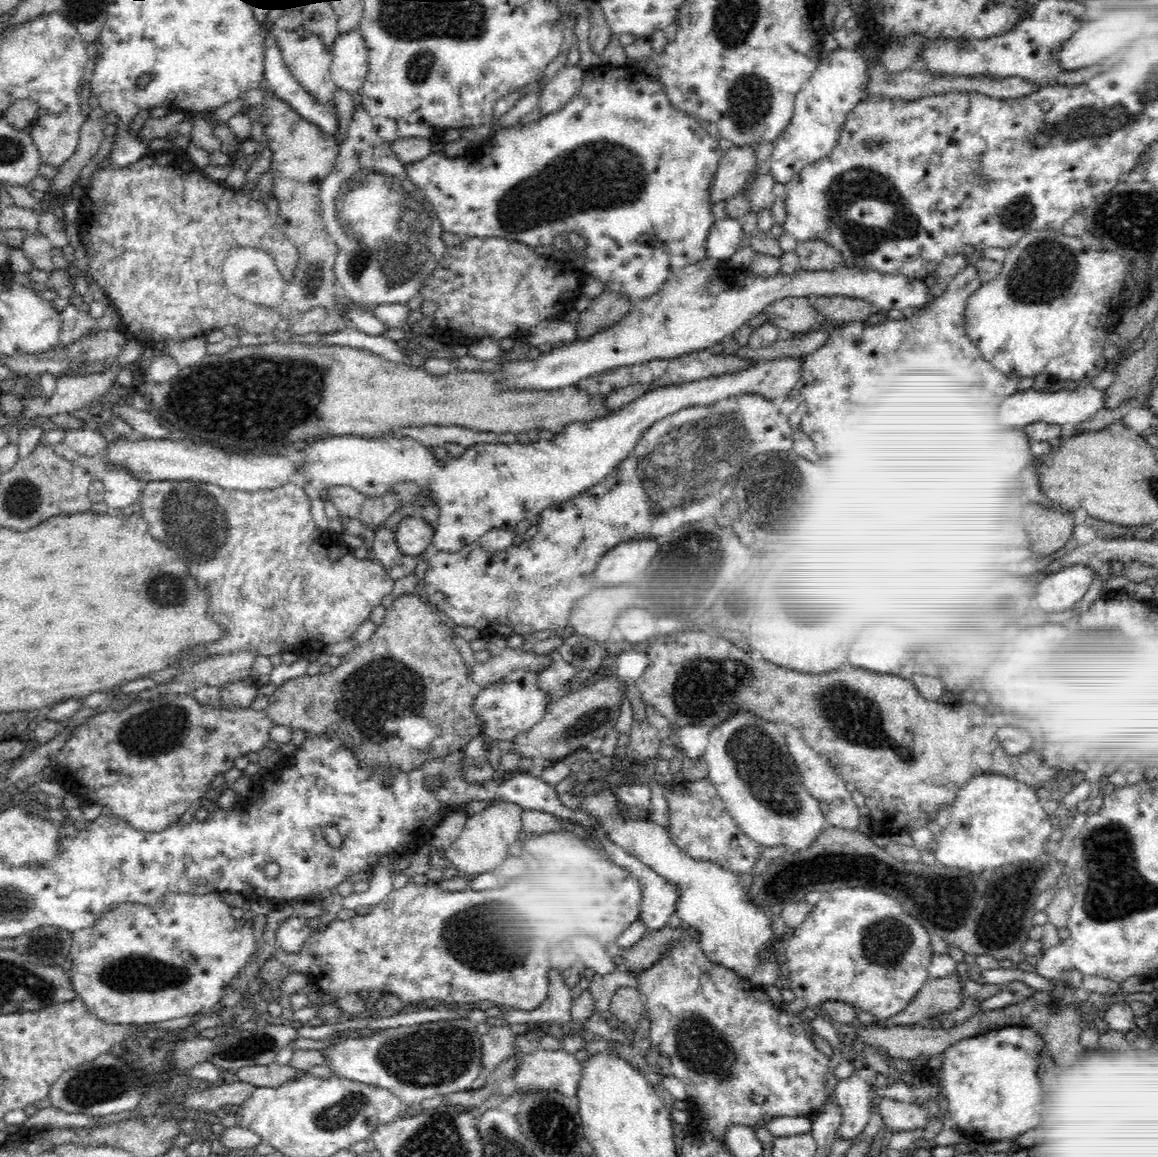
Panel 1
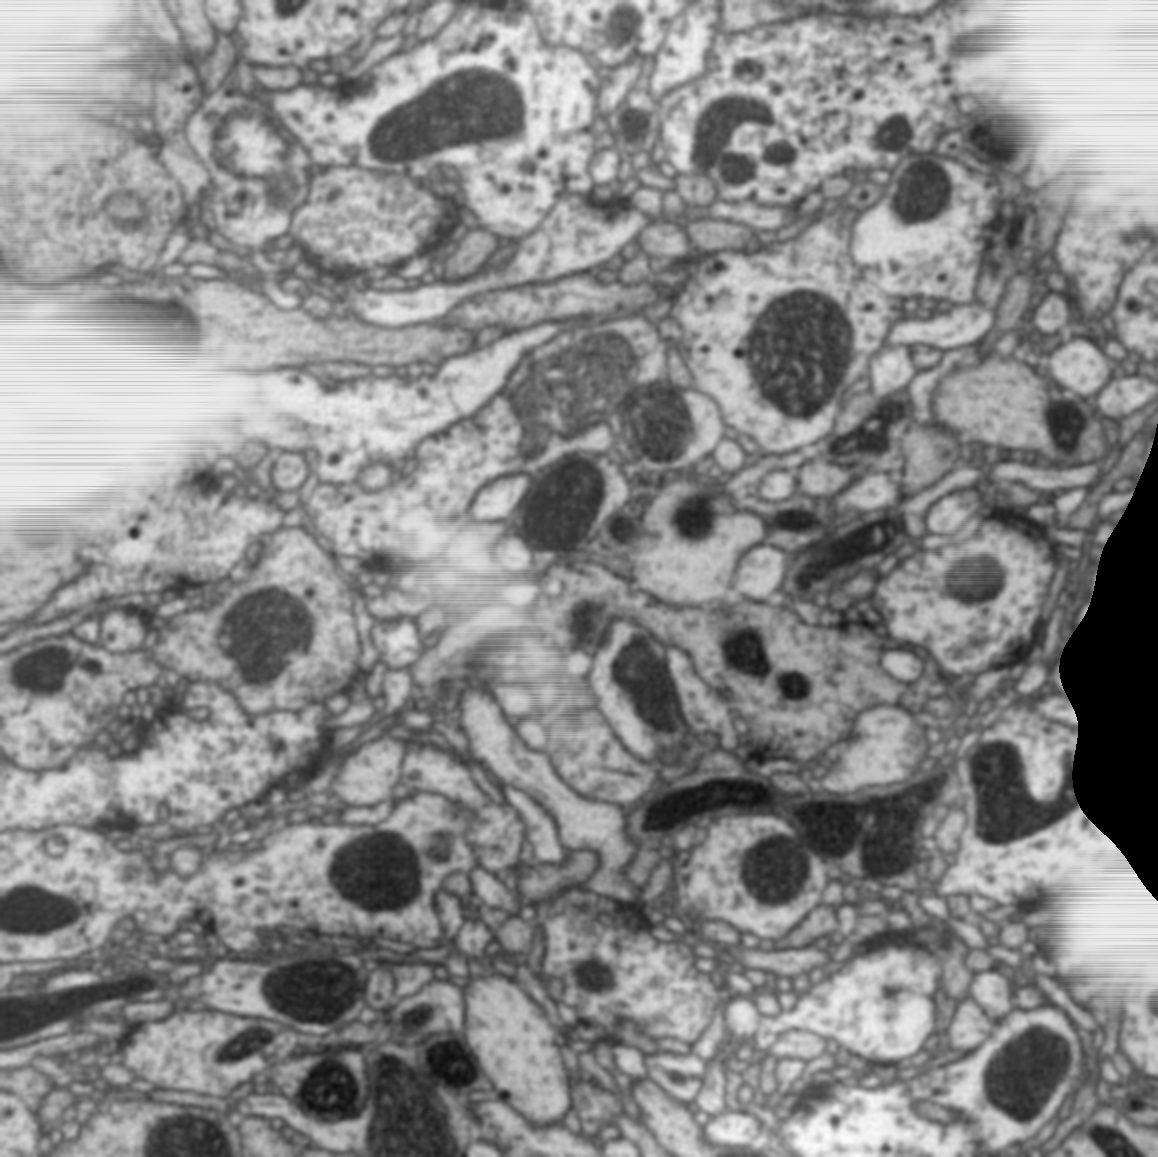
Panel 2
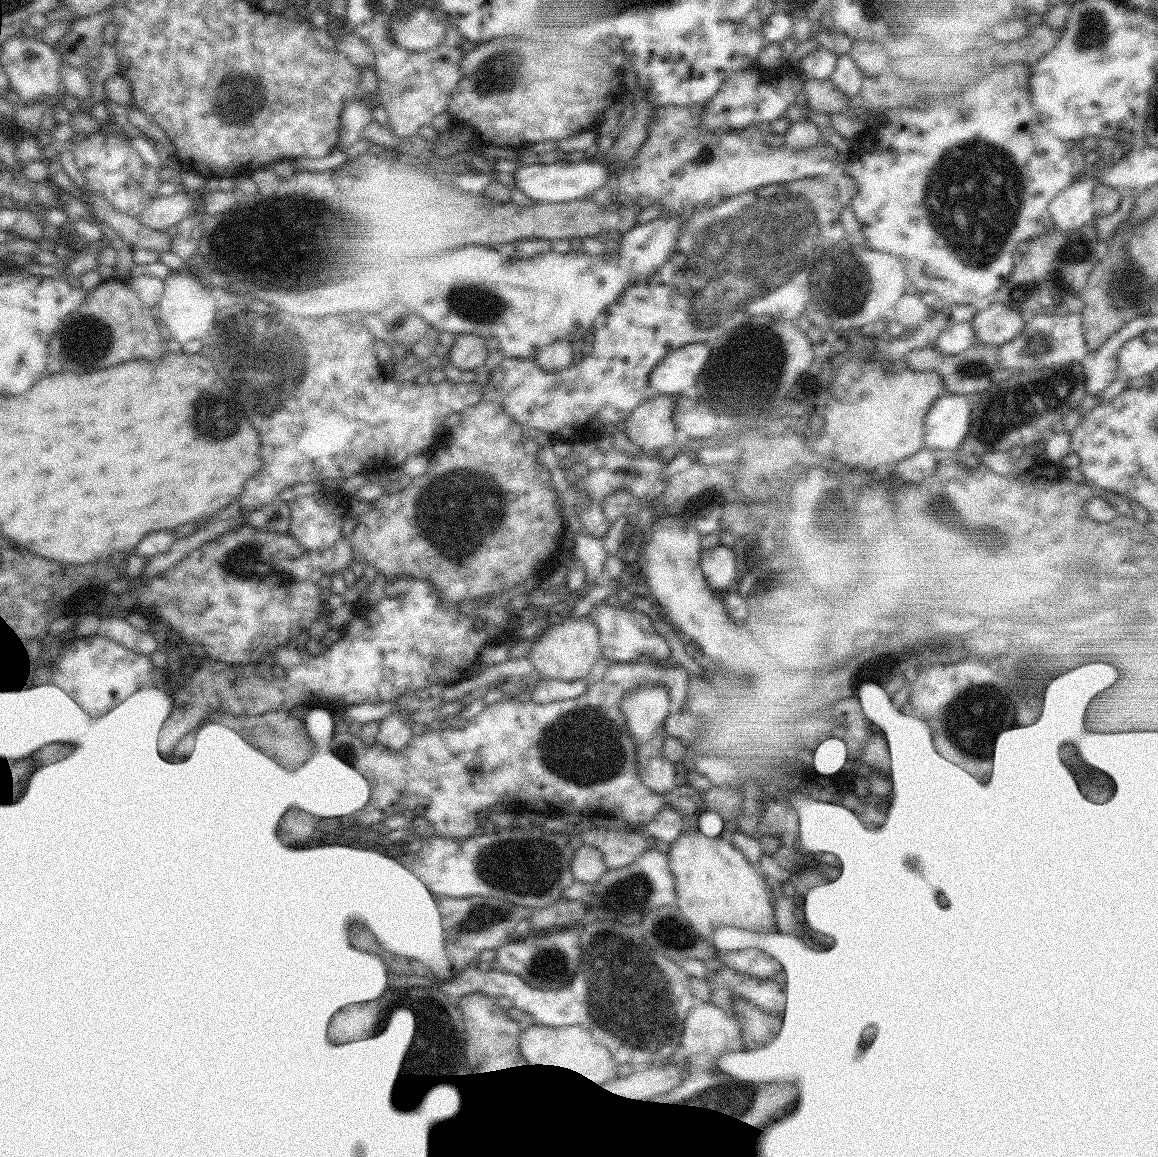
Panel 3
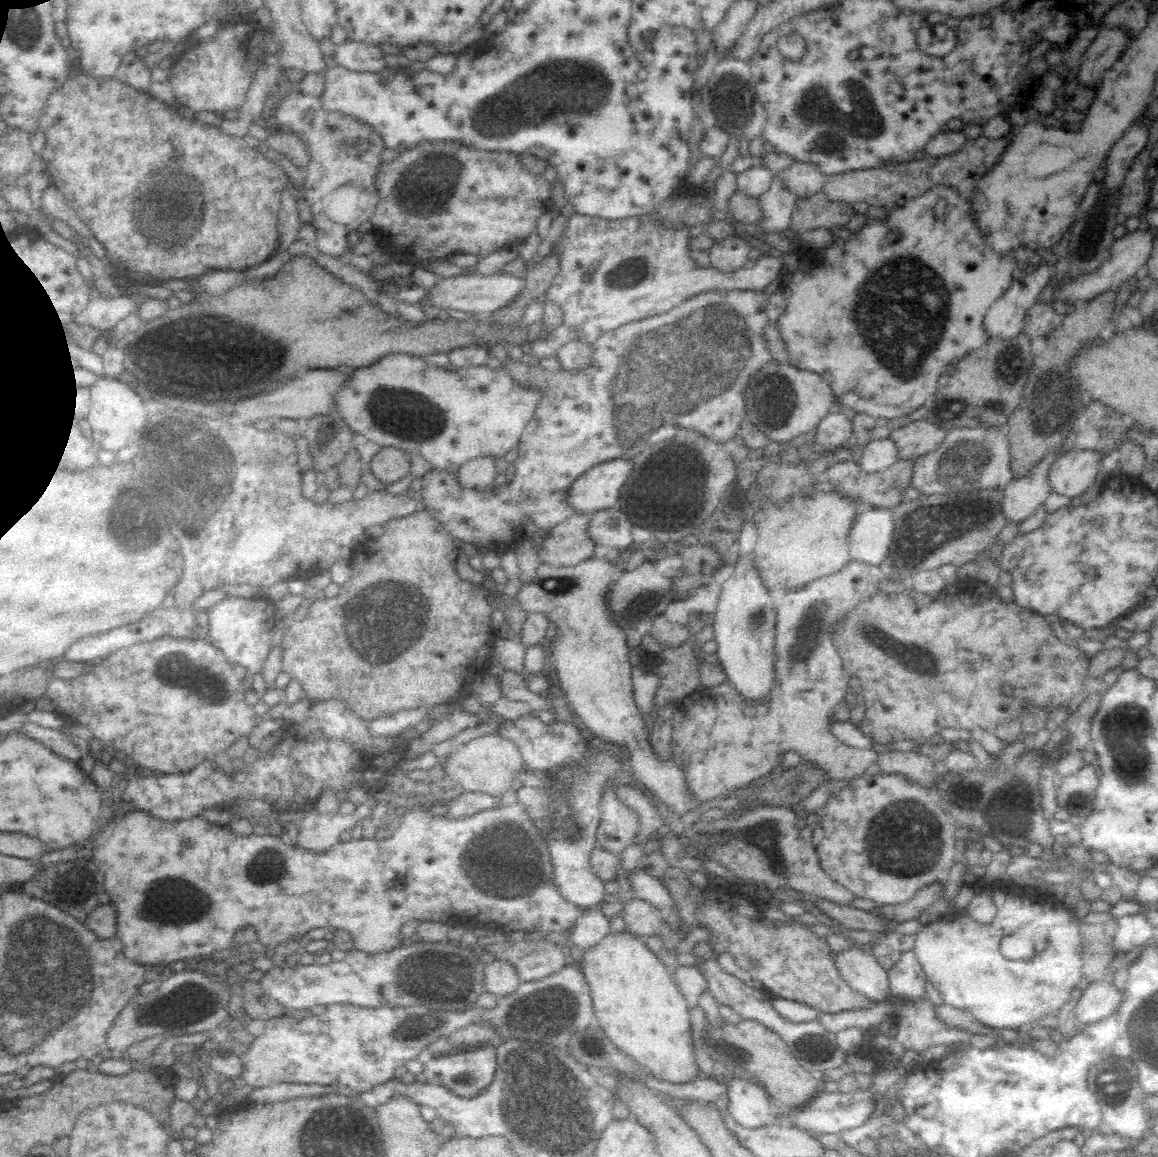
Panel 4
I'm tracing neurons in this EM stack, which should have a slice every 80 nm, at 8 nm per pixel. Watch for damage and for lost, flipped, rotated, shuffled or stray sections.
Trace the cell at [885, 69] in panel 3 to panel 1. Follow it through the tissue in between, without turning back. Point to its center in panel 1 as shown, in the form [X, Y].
[814, 257]

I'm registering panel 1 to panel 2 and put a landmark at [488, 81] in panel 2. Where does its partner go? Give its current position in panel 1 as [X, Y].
[613, 151]

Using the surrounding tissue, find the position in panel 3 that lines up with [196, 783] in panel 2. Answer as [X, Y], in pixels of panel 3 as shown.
[398, 666]

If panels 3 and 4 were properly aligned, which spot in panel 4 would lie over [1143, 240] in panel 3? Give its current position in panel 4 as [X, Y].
[1071, 358]

